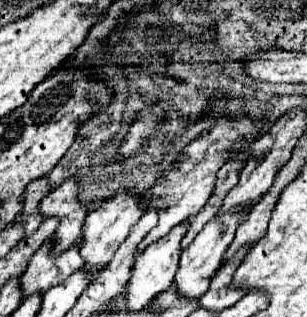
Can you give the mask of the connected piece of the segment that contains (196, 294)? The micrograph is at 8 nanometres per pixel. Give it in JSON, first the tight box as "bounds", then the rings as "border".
{"bounds":[175,212,247,300],"border":[[[247,212],[245,214],[225,214],[225,218],[213,218],[205,230],[201,230],[201,234],[197,234],[197,238],[181,252],[181,258],[179,258],[179,268],[177,268],[177,274],[175,274],[175,286],[177,286],[177,294],[181,298],[187,298],[187,300],[197,300],[201,298],[201,294],[207,290],[209,286],[209,280],[213,278],[213,274],[219,270],[219,266],[223,264],[223,254],[227,250],[227,246],[231,244],[233,236],[235,236],[235,230],[237,226],[245,220]]]}

